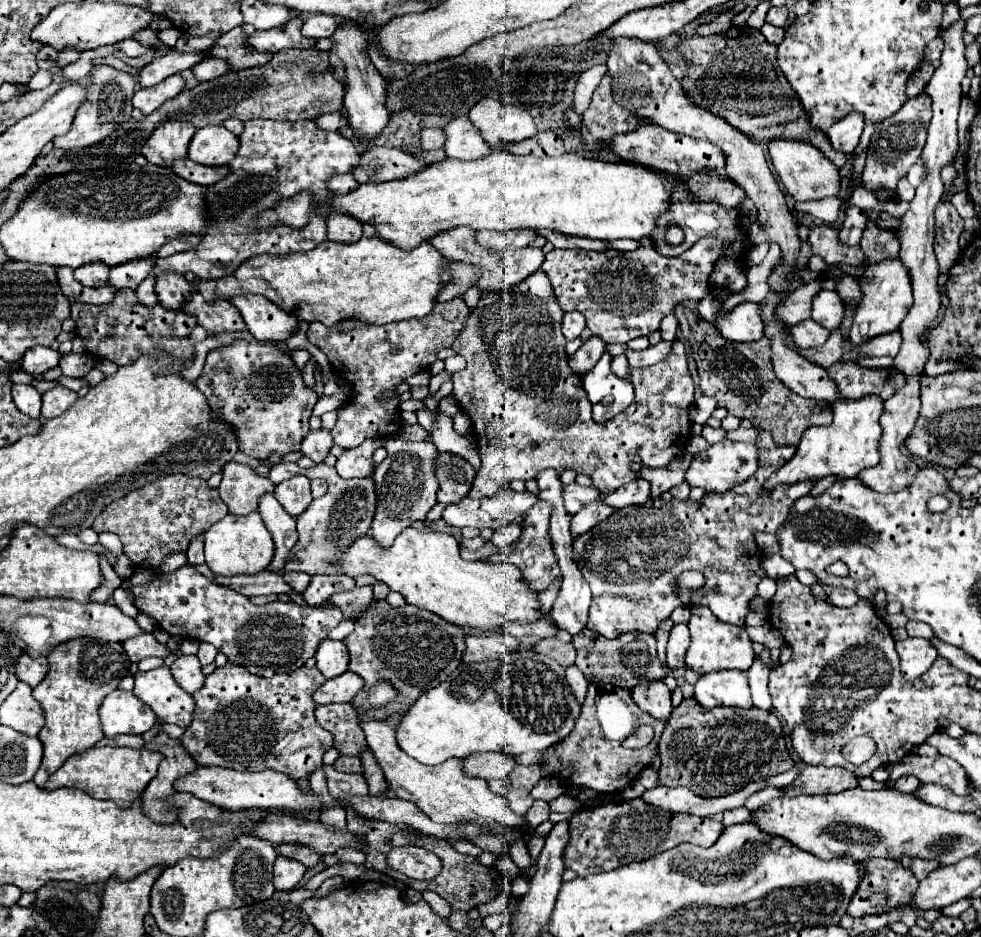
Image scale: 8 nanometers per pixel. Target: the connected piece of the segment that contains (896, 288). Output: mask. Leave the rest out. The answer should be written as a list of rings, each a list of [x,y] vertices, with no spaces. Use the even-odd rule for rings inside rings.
[[[900,257],[884,259],[880,263],[868,265],[864,273],[858,277],[858,287],[862,289],[862,301],[856,307],[856,315],[854,315],[850,337],[848,337],[848,341],[854,345],[860,345],[862,341],[874,335],[896,331],[912,305],[912,281]]]

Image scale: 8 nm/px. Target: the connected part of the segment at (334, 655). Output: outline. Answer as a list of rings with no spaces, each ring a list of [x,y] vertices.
[[[326,639],[326,641],[322,641],[322,645],[316,651],[316,667],[320,669],[320,673],[326,679],[338,677],[344,671],[348,671],[348,659],[350,659],[350,655],[342,641]]]

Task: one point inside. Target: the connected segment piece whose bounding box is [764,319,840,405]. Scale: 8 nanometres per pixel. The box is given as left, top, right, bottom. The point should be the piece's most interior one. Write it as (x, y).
(801, 376)

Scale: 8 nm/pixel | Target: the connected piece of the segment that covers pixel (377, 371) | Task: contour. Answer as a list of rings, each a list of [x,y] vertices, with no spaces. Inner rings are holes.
[[[456,297],[456,299],[446,301],[446,303],[436,301],[434,309],[422,319],[406,319],[406,321],[398,321],[398,323],[390,323],[390,325],[382,325],[382,327],[356,323],[354,319],[346,319],[342,323],[336,323],[334,327],[326,327],[322,323],[310,323],[308,341],[312,345],[316,345],[328,357],[334,373],[338,371],[338,375],[342,379],[346,379],[352,387],[352,393],[350,393],[352,403],[346,403],[342,409],[338,409],[338,423],[330,431],[334,443],[344,447],[344,449],[352,449],[352,447],[358,447],[366,437],[382,439],[382,437],[398,435],[402,423],[400,423],[400,415],[398,415],[400,395],[396,393],[396,385],[404,383],[414,373],[428,369],[436,361],[436,353],[440,349],[452,347],[456,337],[462,333],[468,315],[470,315],[470,309],[466,307],[464,299]],[[386,391],[392,391],[392,397],[384,397]]]

